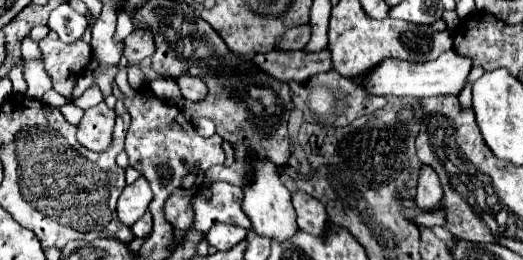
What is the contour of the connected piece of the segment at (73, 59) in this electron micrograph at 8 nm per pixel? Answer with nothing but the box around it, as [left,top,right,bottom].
[40,30,92,96]

